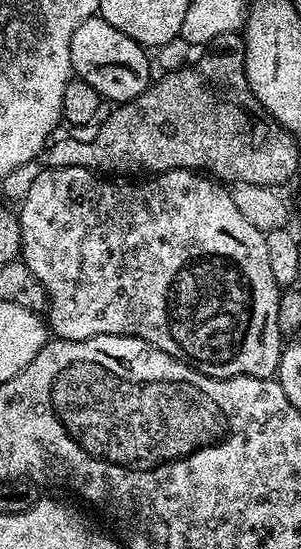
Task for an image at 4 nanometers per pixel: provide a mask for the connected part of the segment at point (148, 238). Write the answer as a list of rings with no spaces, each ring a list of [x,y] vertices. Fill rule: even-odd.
[[[45,166],[45,167],[42,167],[42,169],[43,169],[43,170],[42,170],[42,172],[41,172],[41,173],[40,173],[40,172],[39,172],[39,171],[38,171],[38,172],[37,172],[37,173],[36,173],[36,175],[34,175],[34,178],[33,178],[33,181],[32,181],[32,182],[31,182],[31,186],[30,186],[30,187],[29,187],[29,189],[28,189],[28,190],[27,190],[27,191],[25,191],[25,195],[24,195],[24,197],[23,197],[23,199],[22,199],[22,200],[21,200],[21,201],[20,201],[20,204],[21,204],[21,203],[22,203],[22,204],[21,204],[21,212],[20,212],[20,211],[19,211],[19,219],[20,219],[20,221],[21,221],[21,254],[20,254],[20,259],[21,259],[21,260],[22,260],[22,261],[23,261],[23,262],[24,262],[24,264],[25,264],[25,265],[26,265],[26,266],[27,266],[27,270],[31,270],[31,274],[35,274],[35,278],[36,278],[36,279],[37,279],[37,280],[38,280],[38,282],[39,282],[39,283],[41,283],[41,285],[42,285],[42,286],[43,286],[43,290],[44,290],[44,291],[45,291],[45,295],[46,295],[46,297],[47,297],[47,312],[48,312],[48,308],[49,308],[49,316],[48,316],[48,315],[47,315],[47,328],[48,328],[48,331],[49,331],[49,332],[50,332],[50,333],[52,333],[52,335],[53,335],[53,336],[54,336],[54,337],[56,337],[56,339],[59,339],[59,340],[86,340],[86,339],[87,339],[87,338],[91,338],[91,337],[92,337],[92,336],[134,336],[134,337],[135,337],[135,338],[139,338],[139,339],[140,339],[140,340],[146,340],[146,341],[147,341],[147,342],[148,342],[148,343],[149,343],[149,344],[150,344],[150,345],[151,345],[151,346],[155,346],[155,347],[156,347],[156,348],[158,348],[158,349],[159,349],[159,350],[163,350],[163,351],[164,351],[164,352],[165,352],[165,353],[167,353],[167,355],[168,355],[168,356],[173,356],[173,357],[175,357],[175,358],[176,358],[176,359],[177,359],[177,360],[182,360],[182,362],[183,362],[183,363],[185,363],[185,364],[189,364],[189,365],[190,365],[190,366],[192,366],[192,368],[194,368],[194,370],[196,370],[196,372],[201,372],[201,373],[202,373],[202,374],[204,374],[204,375],[205,375],[205,376],[213,376],[213,377],[215,377],[215,378],[216,378],[216,380],[230,380],[230,379],[231,379],[231,377],[232,377],[232,376],[254,376],[254,377],[255,377],[255,378],[263,378],[263,379],[264,379],[264,380],[267,380],[267,379],[270,379],[270,378],[273,378],[273,377],[276,377],[276,374],[277,374],[277,367],[278,367],[278,366],[279,366],[279,362],[280,362],[280,361],[281,361],[281,349],[282,349],[282,347],[283,347],[283,334],[282,334],[282,332],[281,332],[281,331],[280,331],[280,330],[279,330],[279,298],[280,298],[280,297],[281,297],[281,292],[280,292],[280,291],[279,291],[279,289],[278,289],[278,287],[277,287],[277,283],[276,283],[276,282],[275,282],[275,278],[274,278],[274,277],[273,277],[273,276],[272,276],[272,274],[271,274],[271,266],[270,266],[270,265],[269,265],[269,264],[268,264],[268,263],[267,263],[267,242],[266,242],[266,241],[265,241],[265,233],[264,233],[264,232],[261,232],[261,231],[260,231],[260,230],[258,230],[258,228],[256,228],[256,227],[255,227],[255,226],[251,226],[251,222],[247,222],[247,218],[243,218],[243,214],[239,214],[239,210],[238,210],[238,209],[237,209],[237,207],[235,207],[235,202],[234,202],[234,201],[233,201],[233,194],[232,194],[232,191],[230,191],[230,189],[229,189],[229,188],[228,188],[228,187],[225,187],[225,186],[222,186],[222,185],[221,185],[221,184],[220,184],[220,183],[218,183],[218,181],[216,181],[216,180],[214,180],[214,179],[212,179],[212,178],[210,178],[210,177],[209,177],[209,176],[208,176],[208,175],[205,175],[205,174],[198,174],[198,173],[197,173],[197,172],[196,172],[196,171],[193,171],[193,170],[190,170],[190,169],[188,169],[188,168],[176,168],[176,169],[175,169],[175,170],[171,170],[171,171],[170,171],[170,172],[159,172],[159,173],[156,173],[156,175],[154,175],[154,176],[153,176],[153,177],[152,177],[152,178],[145,178],[145,179],[142,179],[142,180],[145,180],[145,181],[143,181],[143,182],[142,182],[142,184],[116,184],[116,182],[115,182],[115,181],[113,181],[113,180],[116,180],[116,179],[113,179],[113,178],[106,178],[106,177],[105,177],[105,176],[104,176],[104,175],[101,175],[101,174],[98,174],[98,173],[95,173],[95,172],[93,172],[93,171],[92,171],[92,170],[90,170],[90,169],[81,169],[81,168],[67,168],[67,169],[55,169],[55,168],[51,168],[51,167],[48,167],[48,166]]]

